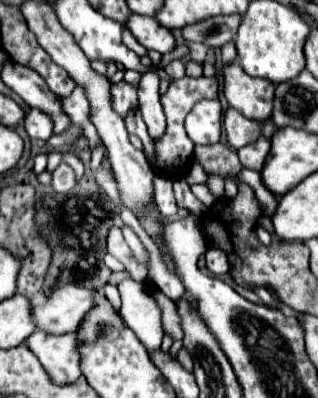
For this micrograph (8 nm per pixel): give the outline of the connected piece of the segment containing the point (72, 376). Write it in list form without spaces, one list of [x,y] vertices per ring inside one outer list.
[[[36,330],[24,344],[36,354],[40,364],[50,374],[52,382],[74,382],[82,374],[76,334],[52,336]]]

